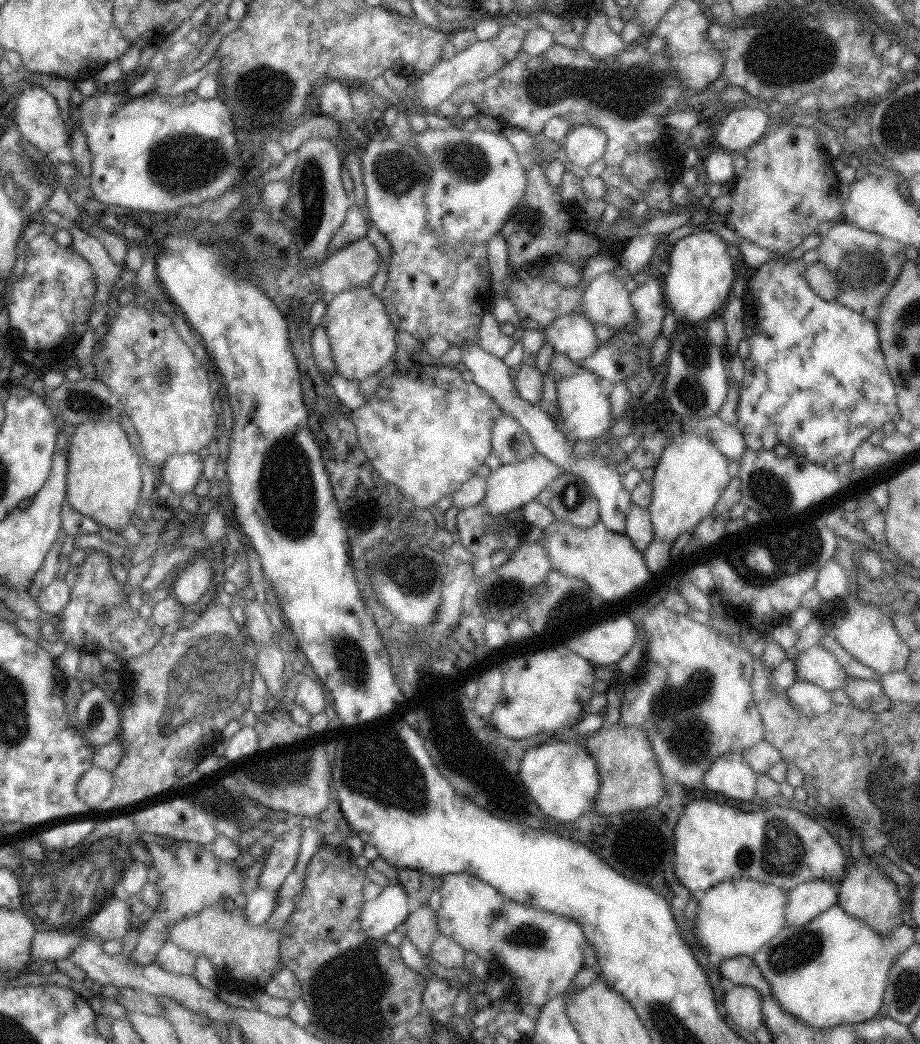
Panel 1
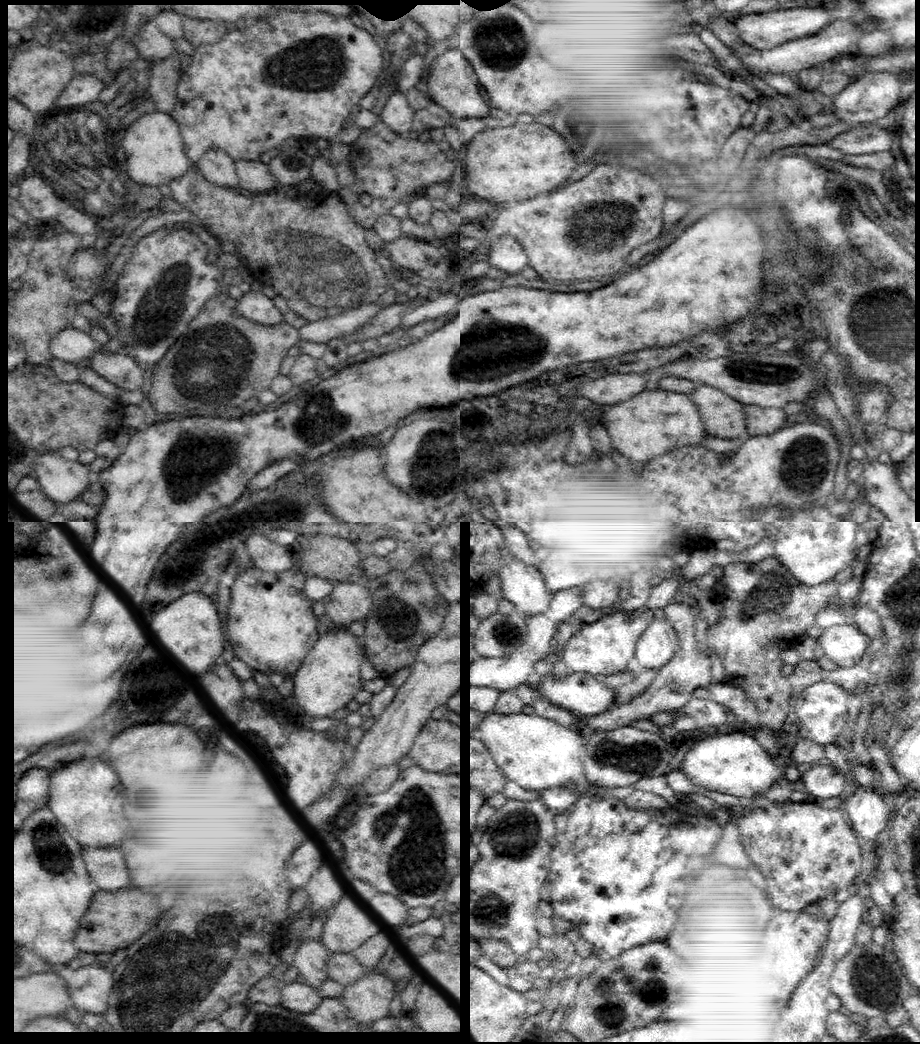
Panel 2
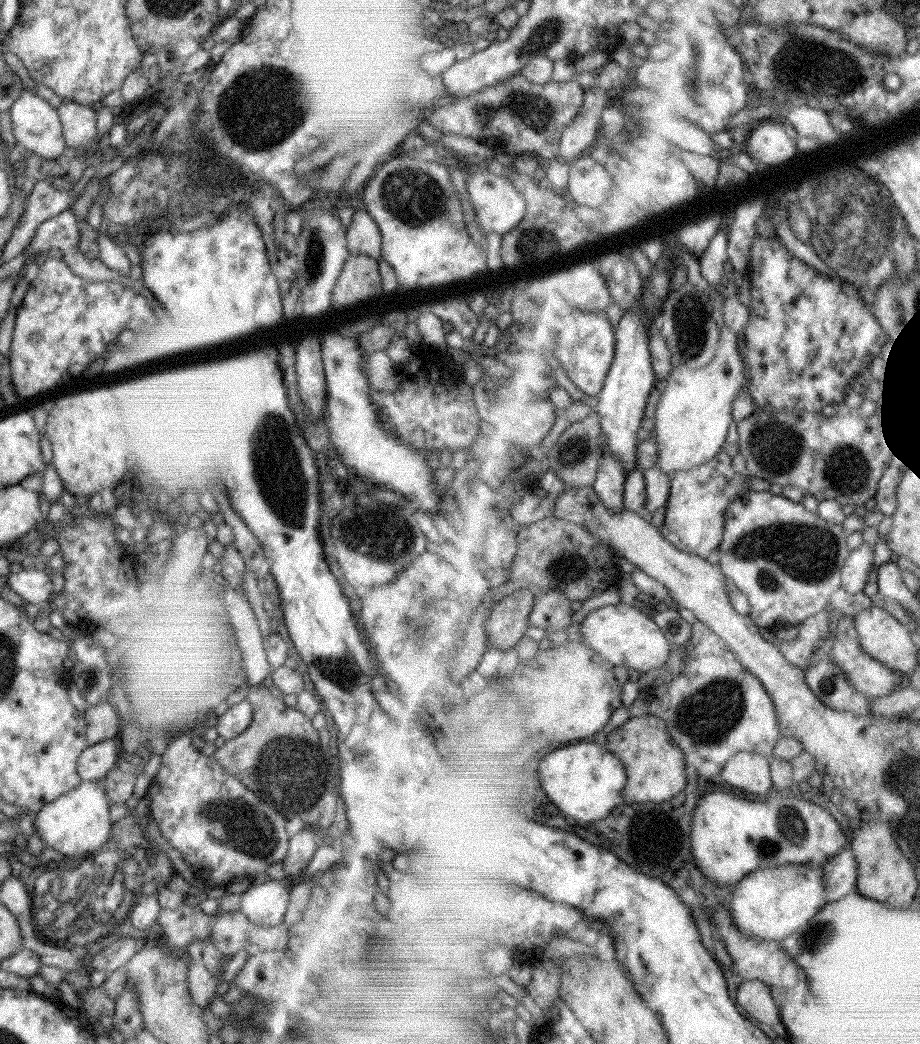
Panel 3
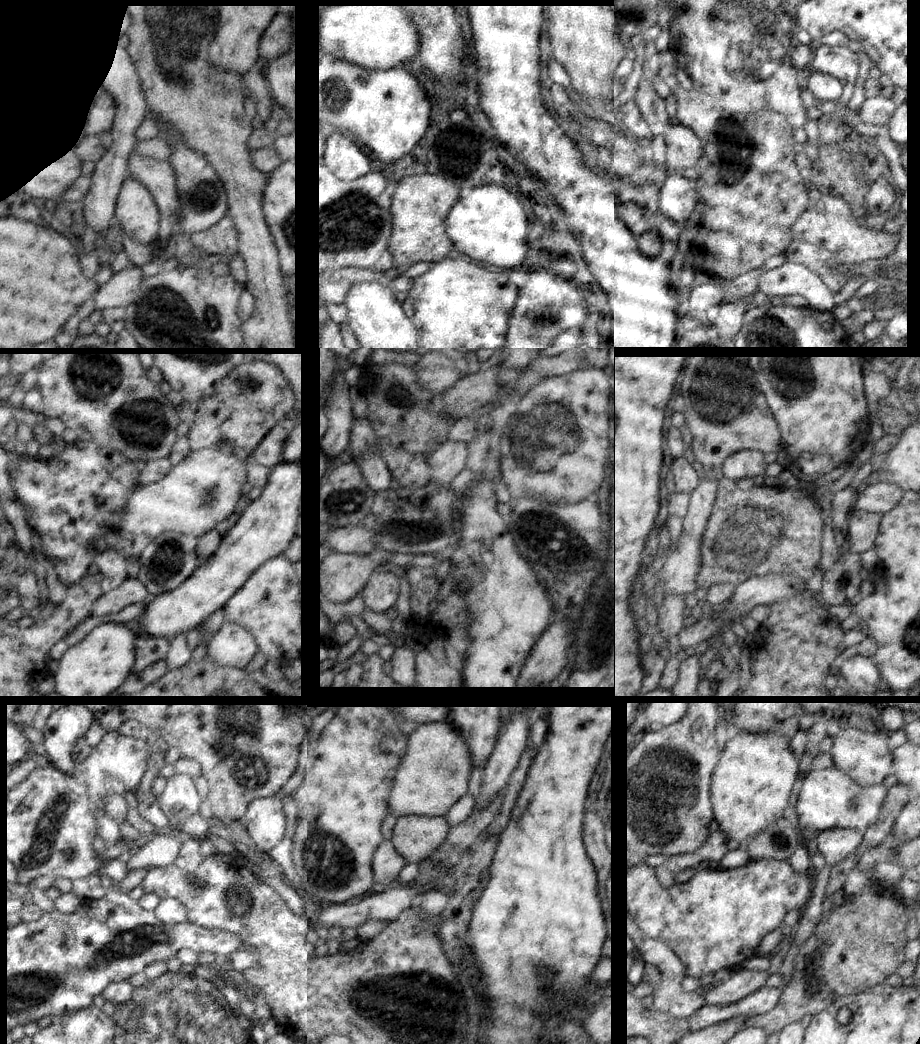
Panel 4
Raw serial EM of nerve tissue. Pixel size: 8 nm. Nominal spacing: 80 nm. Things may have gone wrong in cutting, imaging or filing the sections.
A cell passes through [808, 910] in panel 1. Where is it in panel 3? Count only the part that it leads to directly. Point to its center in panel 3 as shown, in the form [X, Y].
[840, 875]

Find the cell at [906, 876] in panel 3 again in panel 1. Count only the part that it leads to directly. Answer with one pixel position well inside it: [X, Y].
[866, 893]

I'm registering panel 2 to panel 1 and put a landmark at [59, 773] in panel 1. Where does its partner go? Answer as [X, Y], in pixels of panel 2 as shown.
[226, 124]

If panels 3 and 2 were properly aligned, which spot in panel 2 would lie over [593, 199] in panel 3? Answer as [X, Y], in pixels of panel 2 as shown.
[826, 648]

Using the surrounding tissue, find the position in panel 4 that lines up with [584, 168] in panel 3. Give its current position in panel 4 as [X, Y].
[175, 815]

